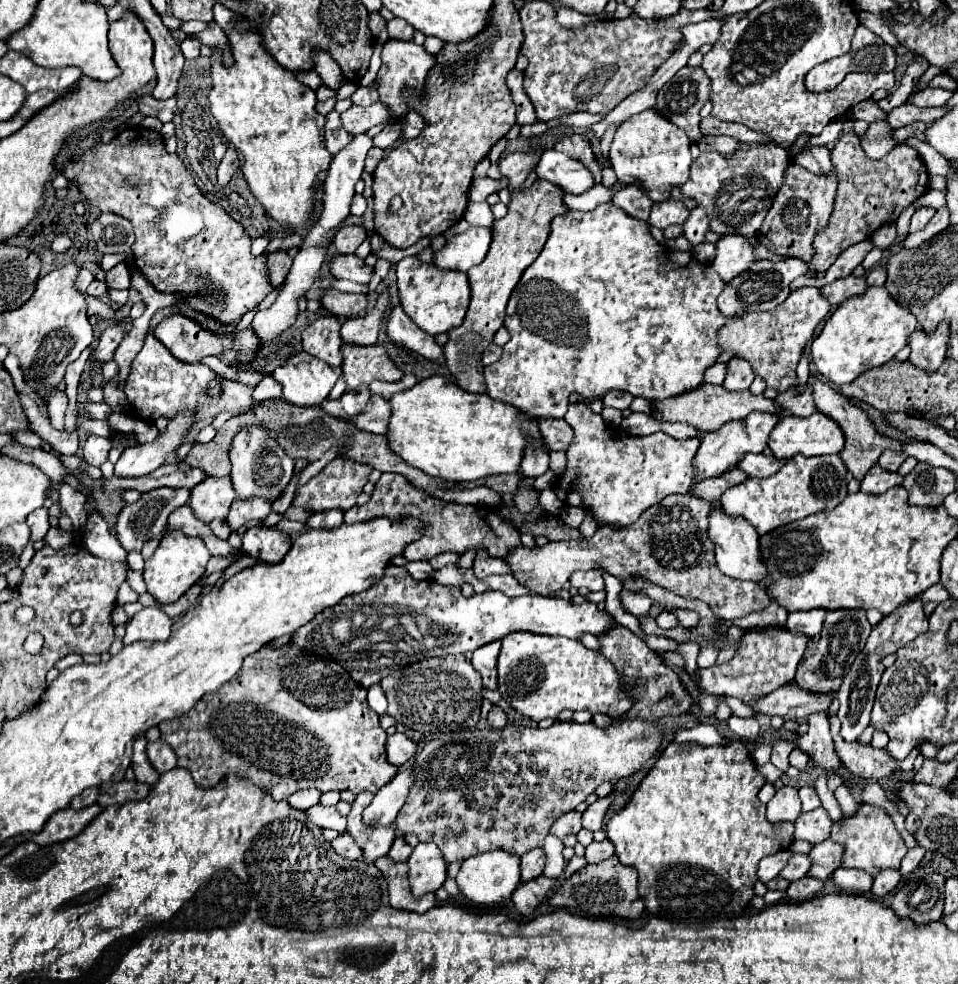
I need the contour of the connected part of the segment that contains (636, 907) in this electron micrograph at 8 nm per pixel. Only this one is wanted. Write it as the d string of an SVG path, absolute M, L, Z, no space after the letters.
M616 857L586 865L584 869L576 871L570 879L566 879L560 889L550 897L550 905L554 907L566 907L572 913L586 915L586 917L624 917L624 919L636 919L644 911L644 903L638 897L636 891L638 885L638 873L634 867L622 865Z

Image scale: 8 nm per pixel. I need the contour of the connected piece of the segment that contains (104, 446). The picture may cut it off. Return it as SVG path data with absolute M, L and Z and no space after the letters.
M90 435L86 441L84 441L84 447L82 447L82 455L84 455L84 461L90 463L90 465L96 465L100 467L106 459L108 459L108 451L110 451L110 441L104 439L104 437L98 437L98 435Z

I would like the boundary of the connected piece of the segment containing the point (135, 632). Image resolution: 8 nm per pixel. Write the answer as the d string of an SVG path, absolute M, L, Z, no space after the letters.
M144 607L128 623L124 645L130 645L134 641L144 641L144 639L166 641L170 637L172 623L174 621L166 613L162 613L158 607Z

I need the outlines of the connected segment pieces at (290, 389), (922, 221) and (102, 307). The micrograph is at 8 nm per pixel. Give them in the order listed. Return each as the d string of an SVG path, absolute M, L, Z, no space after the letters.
M302 351L284 365L278 365L272 371L272 377L282 385L282 397L286 401L308 407L320 405L340 375L322 359Z
M918 207L916 213L914 213L912 219L910 219L910 231L908 231L908 233L916 233L916 231L924 229L926 223L932 219L934 213L936 213L936 211L934 211L932 207Z
M85 293L85 299L87 302L87 313L89 316L99 315L106 319L115 321L115 311L107 304L103 303L100 299L94 298Z

